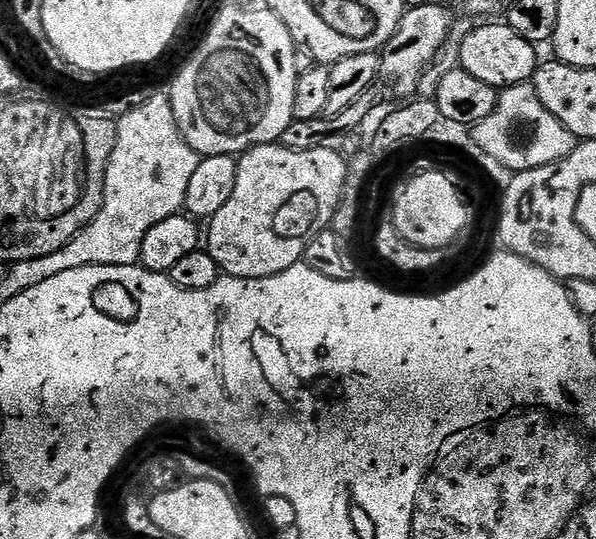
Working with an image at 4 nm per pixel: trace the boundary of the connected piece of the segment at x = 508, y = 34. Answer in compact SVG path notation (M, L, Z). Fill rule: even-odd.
M483 22L478 25L468 36L460 39L458 67L463 68L473 78L481 78L496 90L512 88L515 84L528 83L534 77L536 68L541 63L536 45L531 44L517 30L513 30L506 22Z

